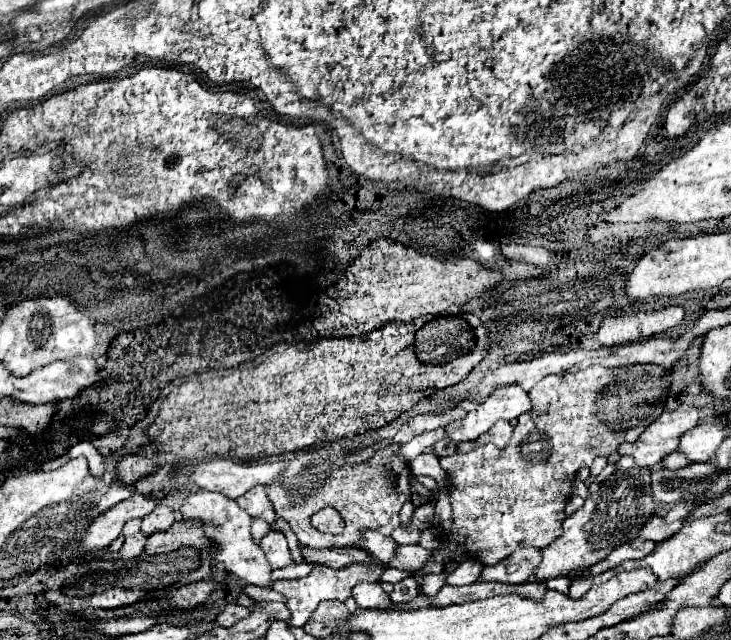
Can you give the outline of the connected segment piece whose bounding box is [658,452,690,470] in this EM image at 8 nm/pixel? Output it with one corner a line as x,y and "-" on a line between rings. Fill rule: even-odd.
672,452
670,456
666,456
664,460
662,460
662,464
658,464
660,468
670,468
670,470
676,470
676,468
680,468
680,466
686,466
686,464
690,464
680,452

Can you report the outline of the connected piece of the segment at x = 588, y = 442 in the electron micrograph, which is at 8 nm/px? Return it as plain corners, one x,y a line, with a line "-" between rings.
590,366
576,374
550,374
528,392
532,410
516,418
514,436
506,448
487,443
468,452
440,458
440,466
450,472
448,492
452,498
454,528
446,536
448,542
462,544
472,558
488,566
498,564
518,548
544,548
558,538
562,534
562,522
566,518
564,506
572,494
576,472
590,466
598,456
608,458
622,442
638,440
638,436
664,412
670,392
670,374
662,368
658,368
658,374
652,374
646,372
646,368
650,366

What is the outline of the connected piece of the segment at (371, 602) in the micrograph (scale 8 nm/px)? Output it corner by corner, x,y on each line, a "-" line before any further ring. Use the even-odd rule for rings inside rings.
378,582
374,584
358,584
352,590
352,598
360,608
388,608
390,606
390,596
382,590

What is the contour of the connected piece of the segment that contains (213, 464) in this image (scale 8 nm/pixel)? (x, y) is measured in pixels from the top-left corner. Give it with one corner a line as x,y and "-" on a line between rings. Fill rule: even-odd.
206,460
198,462
190,480
204,490
220,492
228,498
240,498
254,486
282,484
282,472
288,460
270,460
260,464
236,460

